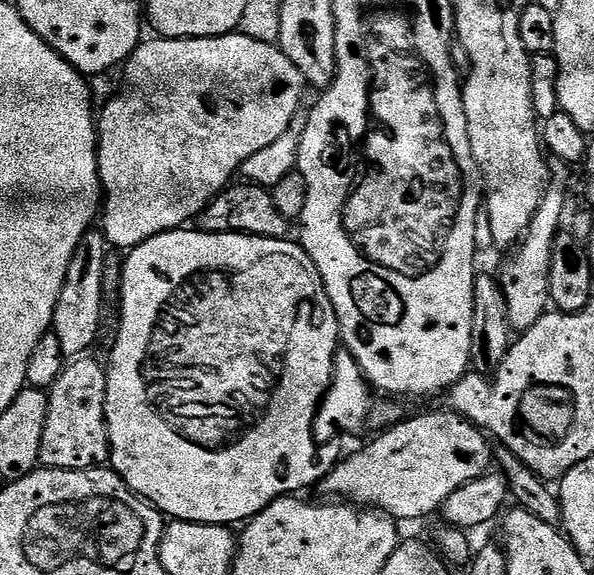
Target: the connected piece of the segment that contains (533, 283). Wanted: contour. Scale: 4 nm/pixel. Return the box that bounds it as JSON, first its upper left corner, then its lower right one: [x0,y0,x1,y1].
[500,190,565,334]

